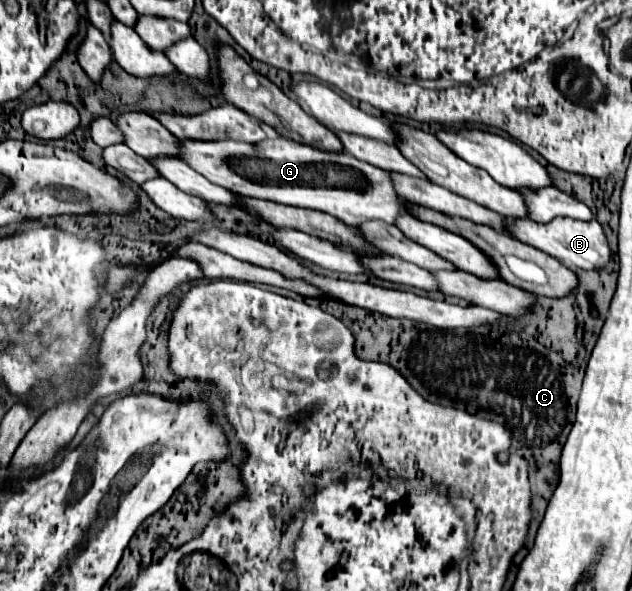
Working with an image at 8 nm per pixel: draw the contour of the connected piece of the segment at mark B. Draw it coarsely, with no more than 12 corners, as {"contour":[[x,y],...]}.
{"contour":[[505,217],[505,231],[573,271],[611,259],[595,219]]}

